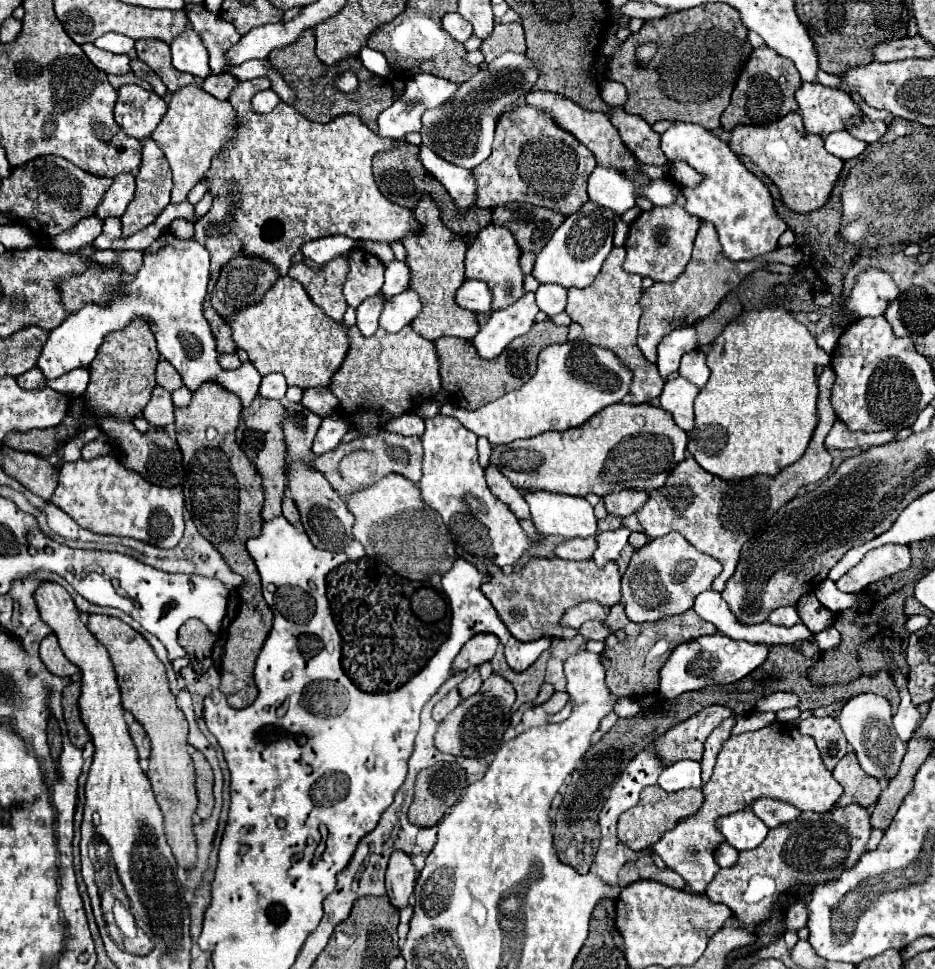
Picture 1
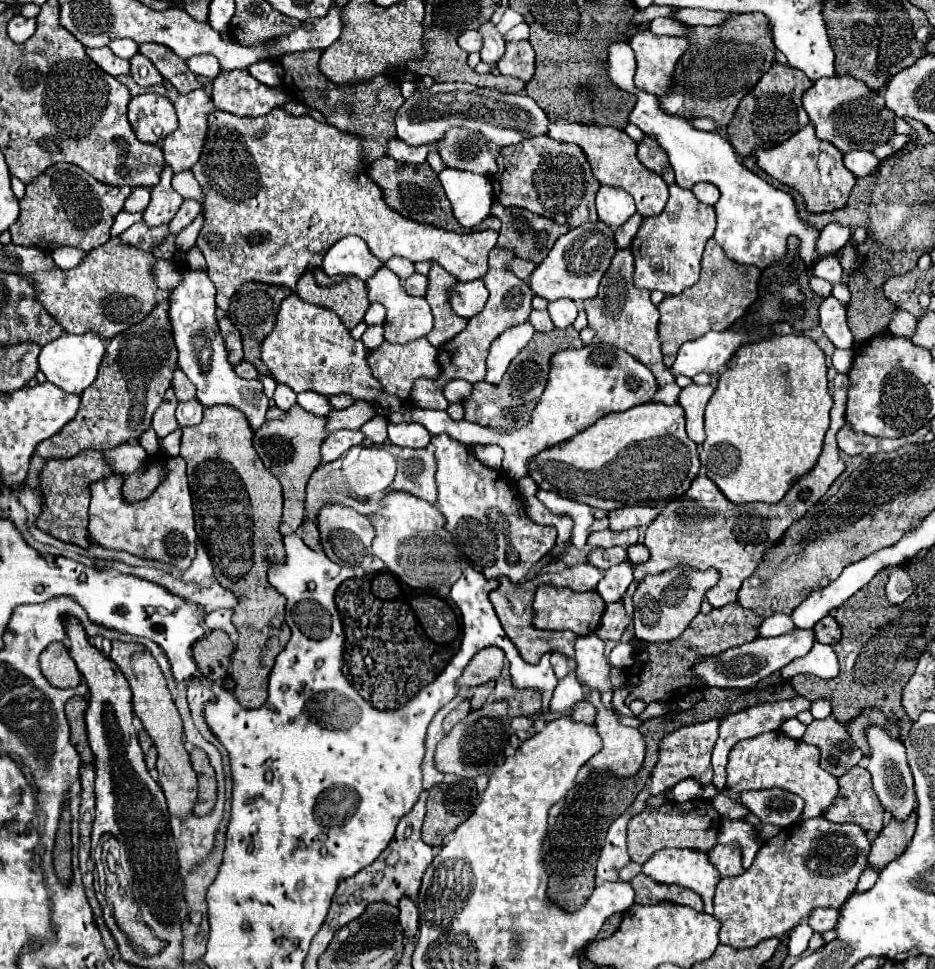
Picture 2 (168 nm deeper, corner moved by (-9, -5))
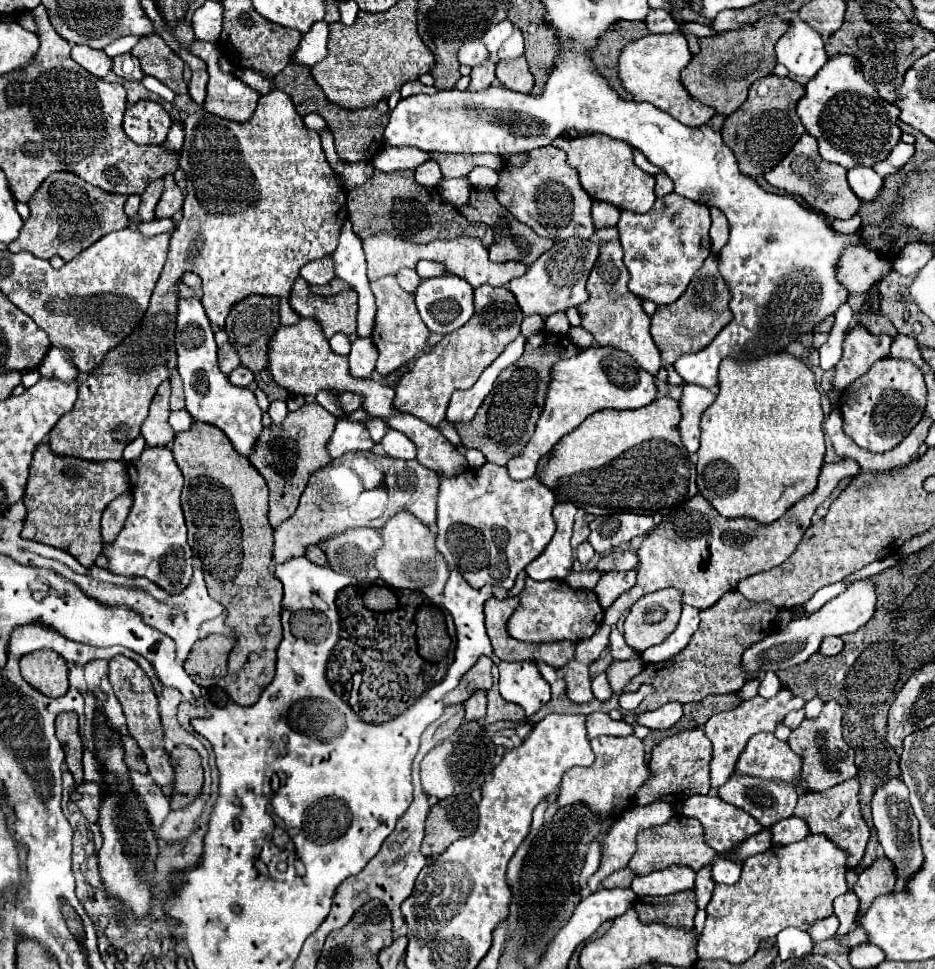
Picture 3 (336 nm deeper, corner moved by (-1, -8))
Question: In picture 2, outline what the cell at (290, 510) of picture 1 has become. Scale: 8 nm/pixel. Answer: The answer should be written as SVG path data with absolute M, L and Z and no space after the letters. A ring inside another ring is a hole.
M305 519L303 527L301 527L301 537L303 537L303 541L305 541L305 545L307 545L309 549L313 549L313 551L319 551L319 549L321 549L321 543L319 543L319 529L317 529L315 521Z

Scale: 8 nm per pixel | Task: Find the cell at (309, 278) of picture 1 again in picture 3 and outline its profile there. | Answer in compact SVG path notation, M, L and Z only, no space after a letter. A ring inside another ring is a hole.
M297 278L289 304L299 316L309 316L321 322L327 338L337 332L353 334L357 328L357 292L351 288L325 298L309 292L309 284L303 278Z

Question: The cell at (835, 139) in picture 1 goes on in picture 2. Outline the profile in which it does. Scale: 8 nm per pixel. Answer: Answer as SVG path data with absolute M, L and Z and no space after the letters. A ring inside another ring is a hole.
M857 149L857 151L853 151L853 153L847 153L847 155L843 157L843 161L845 161L845 167L847 167L855 177L867 177L867 175L875 173L877 167L879 167L879 159L877 159L873 153L863 151L863 149Z

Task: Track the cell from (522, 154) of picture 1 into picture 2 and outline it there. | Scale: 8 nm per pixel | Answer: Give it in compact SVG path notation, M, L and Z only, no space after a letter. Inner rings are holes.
M547 135L533 137L529 141L521 141L519 145L501 149L497 165L499 171L491 177L493 195L505 207L523 207L569 227L597 221L595 195L599 181L593 177L591 165L579 145L559 143Z

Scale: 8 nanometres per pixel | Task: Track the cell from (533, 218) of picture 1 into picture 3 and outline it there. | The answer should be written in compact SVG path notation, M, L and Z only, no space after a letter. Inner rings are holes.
M475 188L473 190L473 196L471 196L471 202L469 202L469 208L461 208L461 214L469 220L469 222L483 222L483 224L489 224L495 232L495 242L489 246L489 258L493 262L521 262L525 266L531 266L543 252L547 252L551 246L553 246L553 240L551 238L541 238L537 236L527 224L519 222L507 208L503 208L495 194L491 190L479 190Z

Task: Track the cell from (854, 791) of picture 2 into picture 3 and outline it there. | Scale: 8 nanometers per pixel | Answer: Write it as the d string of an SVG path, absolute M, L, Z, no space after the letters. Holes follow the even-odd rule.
M851 778L829 790L807 792L807 794L799 796L799 802L793 812L795 816L803 818L809 824L809 830L813 834L825 834L833 842L837 842L839 848L845 848L849 852L849 868L855 868L861 862L867 840L869 840L869 826L865 824L865 820L861 816L857 794L859 794L859 780Z

